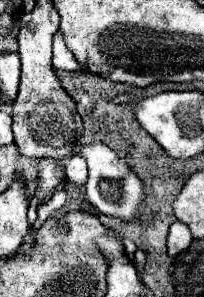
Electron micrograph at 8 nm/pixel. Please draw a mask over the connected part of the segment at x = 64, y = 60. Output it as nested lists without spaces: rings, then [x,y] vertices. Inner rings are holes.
[[[57,32],[53,36],[53,68],[65,70],[65,72],[83,72],[85,68],[75,60],[75,56],[67,50],[63,34]]]

